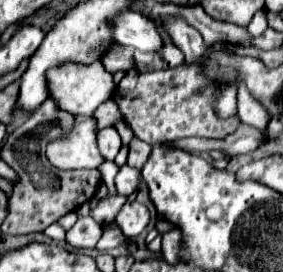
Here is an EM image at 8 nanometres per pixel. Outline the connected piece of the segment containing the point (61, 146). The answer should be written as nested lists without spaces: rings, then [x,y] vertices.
[[[81,120],[67,136],[47,144],[47,158],[59,170],[99,168],[105,158],[97,146],[97,120]]]

